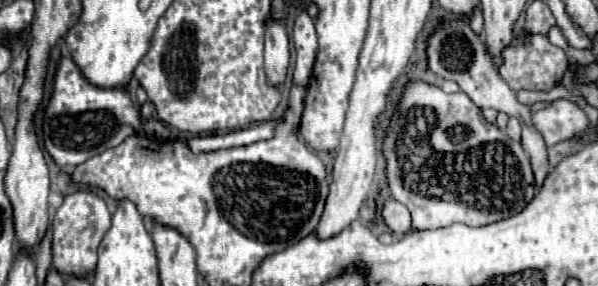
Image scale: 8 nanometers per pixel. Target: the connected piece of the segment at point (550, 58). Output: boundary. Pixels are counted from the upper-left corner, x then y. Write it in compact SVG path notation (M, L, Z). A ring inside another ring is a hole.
M520 30L514 34L510 46L502 50L500 58L502 58L502 64L498 72L514 92L520 92L520 90L548 92L562 82L564 72L568 68L568 58L562 48L556 48L554 44L550 44L550 40L544 34L530 34L526 30Z

